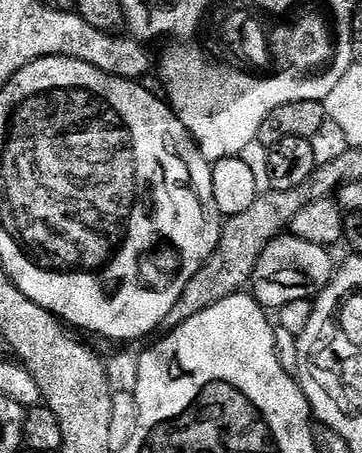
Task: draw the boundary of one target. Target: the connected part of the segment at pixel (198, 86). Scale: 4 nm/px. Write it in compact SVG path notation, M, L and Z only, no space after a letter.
M191 65L191 73L183 69L183 73L175 73L175 77L171 77L171 73L161 73L161 77L166 82L166 100L186 124L203 158L214 163L228 155L239 155L253 172L259 192L270 189L268 146L255 138L259 136L261 123L265 123L267 116L277 111L277 107L303 101L295 95L295 89L284 82L264 83L252 76L236 75L221 66L207 69L207 73L195 73L195 65Z

